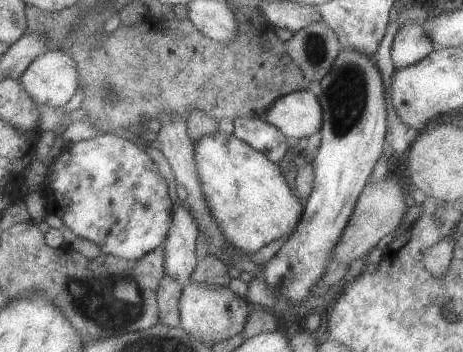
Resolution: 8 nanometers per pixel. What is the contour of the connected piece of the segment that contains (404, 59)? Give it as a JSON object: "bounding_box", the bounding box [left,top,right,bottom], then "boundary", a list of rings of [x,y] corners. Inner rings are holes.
{"bounding_box":[393,21,438,70],"boundary":[[[408,21],[399,29],[393,42],[393,63],[397,70],[412,66],[438,50],[420,21]]]}

